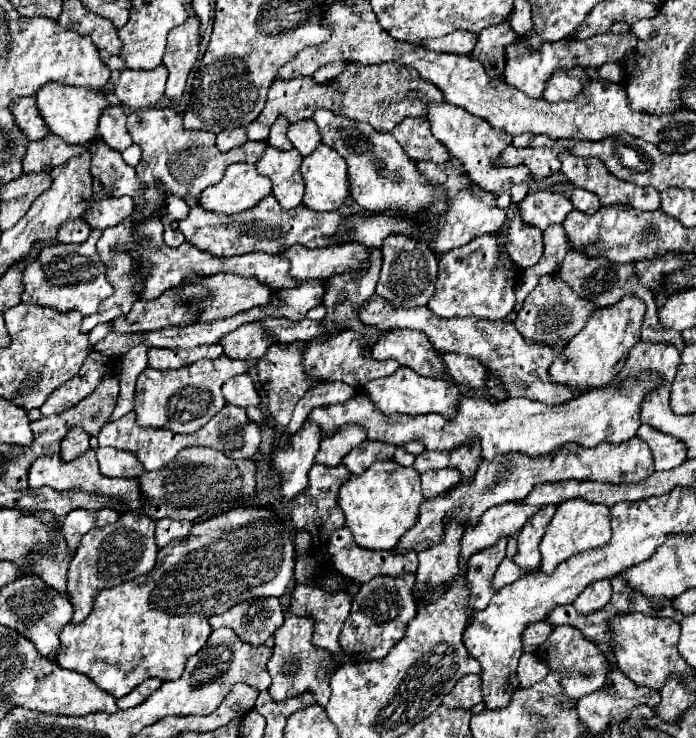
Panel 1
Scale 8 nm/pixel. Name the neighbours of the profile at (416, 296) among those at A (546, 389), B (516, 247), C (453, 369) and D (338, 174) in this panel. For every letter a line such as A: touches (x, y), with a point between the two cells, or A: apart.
A: touches (396, 306)
B: apart
C: apart
D: apart

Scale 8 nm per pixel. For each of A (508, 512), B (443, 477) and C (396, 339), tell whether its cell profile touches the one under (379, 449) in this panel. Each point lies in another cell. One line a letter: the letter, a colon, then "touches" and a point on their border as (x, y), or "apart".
A: apart
B: apart
C: apart

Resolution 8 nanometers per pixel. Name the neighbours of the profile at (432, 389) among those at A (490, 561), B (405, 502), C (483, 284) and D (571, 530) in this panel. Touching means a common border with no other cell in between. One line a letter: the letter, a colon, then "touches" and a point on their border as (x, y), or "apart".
A: apart
B: apart
C: apart
D: apart

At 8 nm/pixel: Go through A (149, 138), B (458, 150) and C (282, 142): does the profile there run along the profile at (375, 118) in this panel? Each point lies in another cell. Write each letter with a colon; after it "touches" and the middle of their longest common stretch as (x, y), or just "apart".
A: touches (257, 140)
B: touches (430, 102)
C: touches (275, 120)

